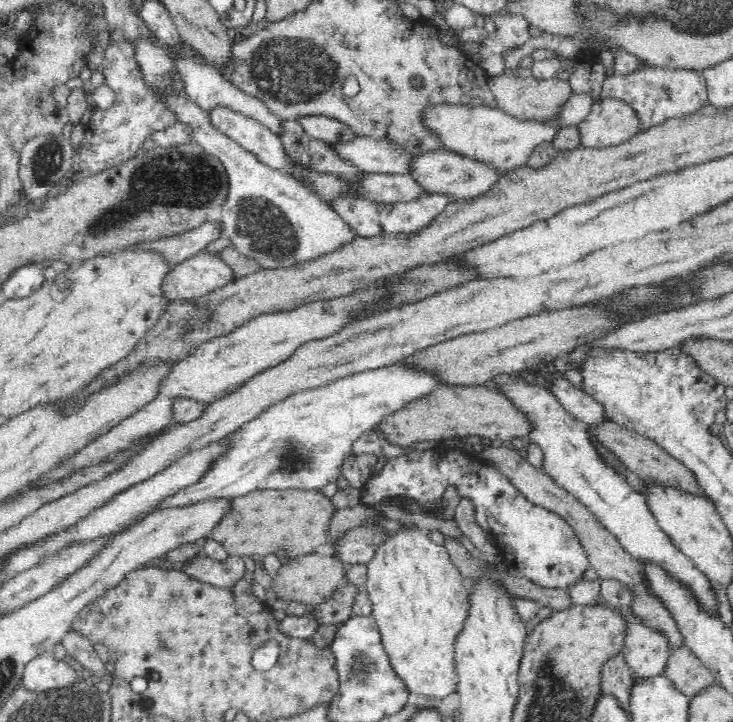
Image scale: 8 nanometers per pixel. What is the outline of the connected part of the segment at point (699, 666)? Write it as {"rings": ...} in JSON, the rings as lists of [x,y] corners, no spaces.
{"rings":[[[684,642],[672,645],[668,653],[664,674],[670,677],[687,697],[698,694],[702,687],[715,680],[705,664]]]}

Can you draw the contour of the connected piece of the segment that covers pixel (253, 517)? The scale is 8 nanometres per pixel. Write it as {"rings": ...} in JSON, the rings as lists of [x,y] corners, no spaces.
{"rings":[[[256,489],[227,500],[225,511],[206,537],[224,546],[230,556],[259,558],[276,554],[282,559],[312,553],[312,548],[323,544],[333,504],[316,490]]]}

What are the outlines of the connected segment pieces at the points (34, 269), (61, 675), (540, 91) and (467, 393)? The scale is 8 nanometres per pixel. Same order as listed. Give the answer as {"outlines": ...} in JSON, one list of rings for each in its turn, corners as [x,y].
{"outlines":[[[[37,263],[18,267],[3,282],[2,291],[7,298],[20,298],[36,292],[44,283],[42,270]]],[[[51,651],[30,659],[23,668],[21,685],[29,691],[43,691],[75,681],[72,667],[54,658]]],[[[502,73],[498,76],[489,76],[490,89],[497,101],[497,109],[504,110],[507,114],[518,119],[527,118],[550,118],[557,110],[562,102],[570,98],[573,92],[569,81],[558,80],[536,80],[534,76],[514,76],[507,73]]],[[[439,385],[421,397],[411,398],[404,406],[385,414],[369,431],[391,446],[402,448],[426,442],[447,440],[454,436],[483,437],[488,442],[509,443],[512,437],[525,439],[529,424],[496,388],[480,386]]]]}

